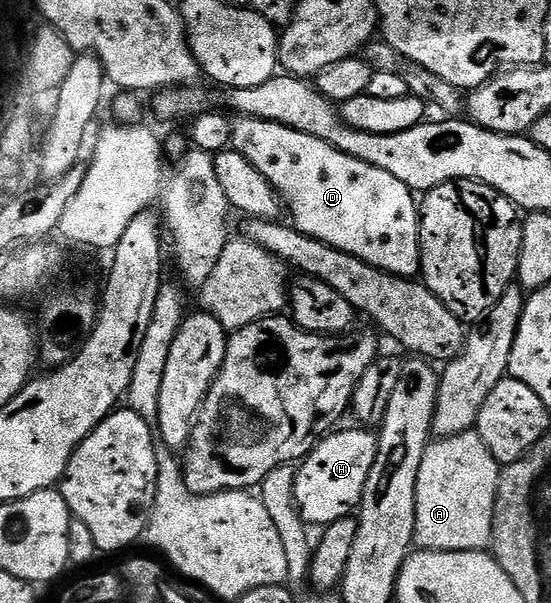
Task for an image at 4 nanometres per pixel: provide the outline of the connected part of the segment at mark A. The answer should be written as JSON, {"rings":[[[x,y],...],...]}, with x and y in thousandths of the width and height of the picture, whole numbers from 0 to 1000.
{"rings":[[[860,713],[782,731],[768,750],[753,808],[753,907],[782,915],[880,914],[893,896],[895,839],[909,774]]]}

